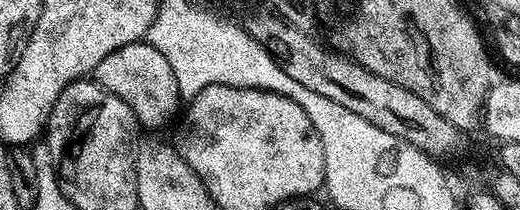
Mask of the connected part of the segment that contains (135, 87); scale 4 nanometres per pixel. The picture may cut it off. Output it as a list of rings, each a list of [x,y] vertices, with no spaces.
[[[144,40],[108,54],[96,67],[94,79],[101,88],[126,102],[146,130],[166,125],[175,116],[179,104],[182,104],[172,66],[161,52]]]

